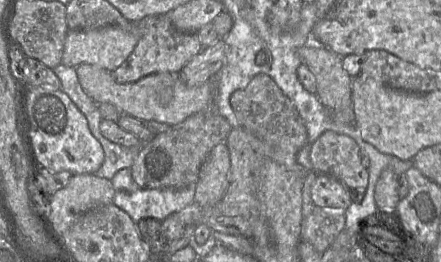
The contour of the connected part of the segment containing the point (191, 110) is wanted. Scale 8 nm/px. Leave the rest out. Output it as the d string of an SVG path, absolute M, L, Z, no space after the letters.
M80 64L75 70L82 89L95 103L112 104L121 114L142 121L155 121L174 127L192 115L204 113L211 99L211 82L187 87L178 73L158 73L133 83L120 84L113 78L112 72L96 65Z

